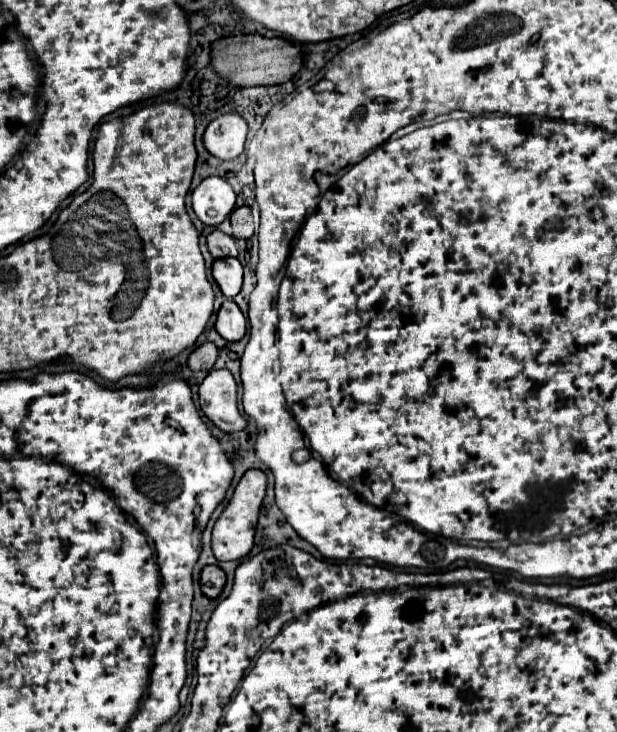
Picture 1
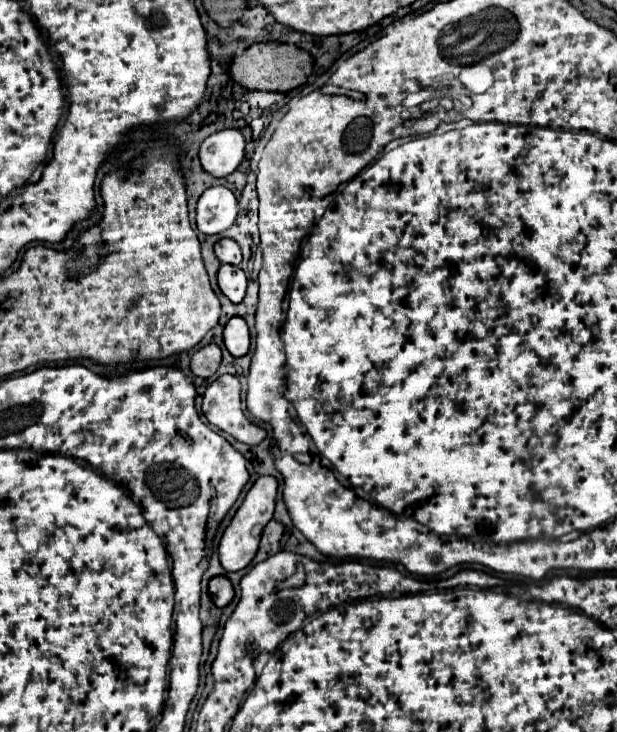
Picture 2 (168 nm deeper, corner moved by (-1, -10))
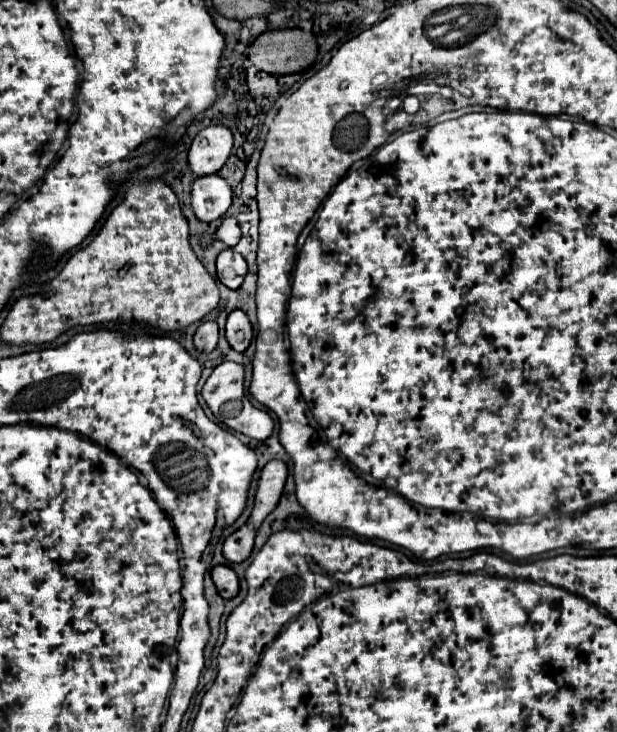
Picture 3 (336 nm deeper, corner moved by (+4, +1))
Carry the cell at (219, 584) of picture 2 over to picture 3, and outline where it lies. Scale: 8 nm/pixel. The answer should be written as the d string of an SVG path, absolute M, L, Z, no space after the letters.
M227 565L213 567L211 579L213 579L213 583L215 583L215 587L217 587L217 591L219 591L219 595L223 599L231 599L231 597L237 595L239 579L237 579L237 575L235 575L235 571L231 567L227 567Z

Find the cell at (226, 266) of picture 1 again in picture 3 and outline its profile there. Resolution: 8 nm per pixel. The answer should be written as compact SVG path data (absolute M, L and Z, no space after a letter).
M225 249L225 251L219 253L219 257L217 257L217 277L225 287L237 289L243 283L245 273L247 273L247 263L239 253L235 253L231 249Z

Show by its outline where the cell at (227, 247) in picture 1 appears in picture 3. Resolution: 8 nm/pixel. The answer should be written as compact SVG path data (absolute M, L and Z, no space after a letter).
M231 217L225 219L225 221L217 227L215 237L217 237L219 241L223 241L227 247L235 247L235 245L239 243L239 239L241 239L241 229L239 229L237 219L231 219Z

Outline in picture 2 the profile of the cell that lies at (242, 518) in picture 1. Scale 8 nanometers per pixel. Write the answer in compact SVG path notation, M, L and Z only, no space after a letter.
M262 476L262 478L258 478L254 482L254 486L248 490L248 494L244 498L244 504L240 506L240 510L234 516L234 520L226 528L226 532L222 536L222 542L218 546L220 564L224 566L226 572L238 572L238 570L246 568L252 562L252 558L256 556L258 542L260 542L260 536L256 534L256 526L264 528L270 522L270 518L274 516L276 492L278 492L278 480L274 476Z

